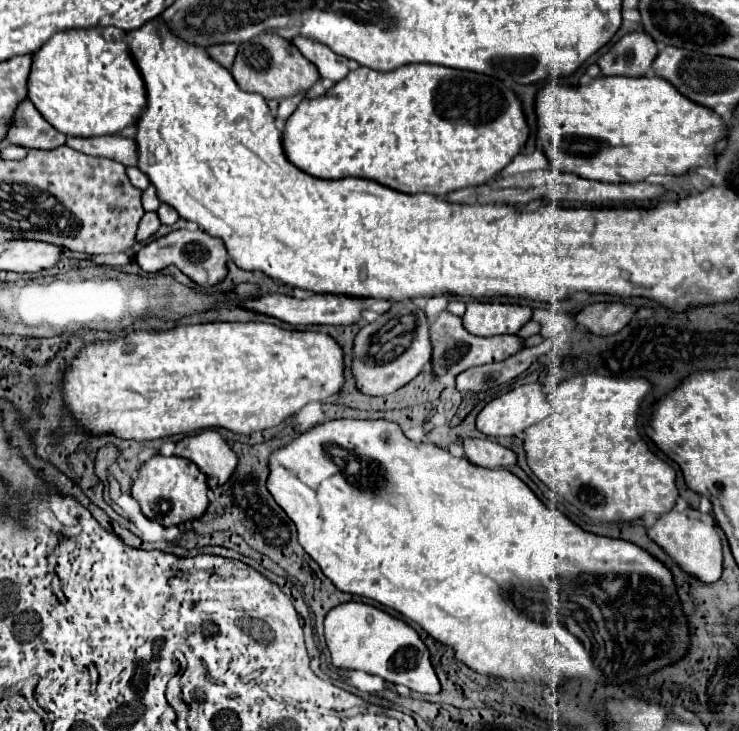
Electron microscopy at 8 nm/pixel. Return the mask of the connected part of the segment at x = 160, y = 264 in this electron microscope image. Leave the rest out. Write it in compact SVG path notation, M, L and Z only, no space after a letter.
M186 228L172 230L170 234L144 244L136 252L136 262L144 272L160 272L168 266L176 266L186 276L194 278L194 282L202 288L214 286L226 276L226 248L220 238L212 238L204 230L194 230L194 232Z

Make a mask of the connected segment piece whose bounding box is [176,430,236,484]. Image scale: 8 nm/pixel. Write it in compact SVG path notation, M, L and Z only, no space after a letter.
M204 430L198 436L184 436L178 440L176 456L192 460L206 476L216 476L220 484L224 484L236 468L236 454L214 430Z

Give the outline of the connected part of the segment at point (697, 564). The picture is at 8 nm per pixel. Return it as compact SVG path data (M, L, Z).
M686 508L682 512L670 510L656 520L652 528L648 528L648 536L660 544L680 566L684 572L696 576L704 582L716 582L722 574L722 544L716 530L716 522L712 514L702 514L696 508Z

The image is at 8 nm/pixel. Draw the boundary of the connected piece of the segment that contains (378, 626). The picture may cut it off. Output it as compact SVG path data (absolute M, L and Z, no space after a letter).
M362 602L334 606L324 618L324 638L336 668L376 674L390 684L404 684L420 694L438 694L440 682L430 664L428 648L402 620Z

